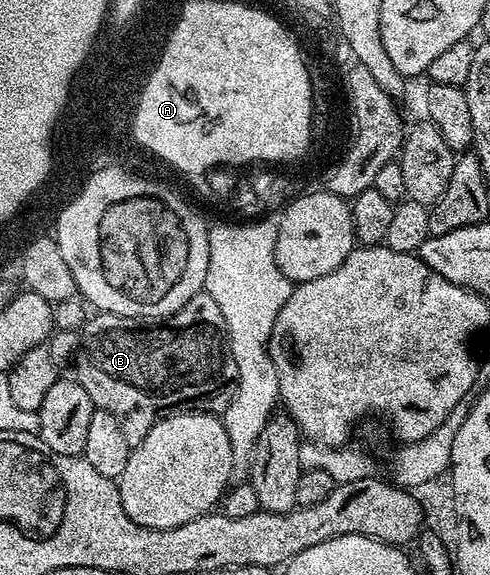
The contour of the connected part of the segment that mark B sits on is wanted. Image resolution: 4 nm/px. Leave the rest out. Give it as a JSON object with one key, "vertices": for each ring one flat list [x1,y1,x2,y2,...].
{"vertices":[[206,290,189,298,181,310,158,322,150,318,114,316,108,312,88,319,81,329,79,352,73,361,74,379,85,386,96,408,109,410,121,422,125,442,140,444,156,422,172,410,194,410,222,414,234,398,239,381,239,367,233,362,233,350,227,337,221,306]]}

